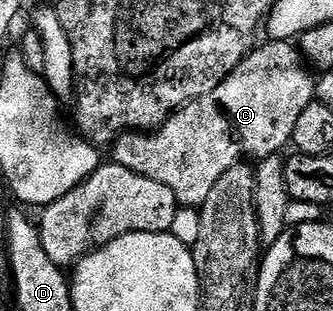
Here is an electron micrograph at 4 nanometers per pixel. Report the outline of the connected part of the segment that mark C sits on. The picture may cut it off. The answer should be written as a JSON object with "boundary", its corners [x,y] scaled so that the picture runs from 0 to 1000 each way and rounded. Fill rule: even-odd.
{"boundary":[[[817,125],[799,135],[799,145],[775,141],[730,203],[718,203],[718,215],[706,215],[706,228],[694,228],[658,280],[646,280],[646,293],[568,325],[474,415],[363,431],[333,469],[336,514],[381,537],[381,550],[405,550],[405,563],[429,563],[441,576],[465,576],[465,588],[514,601],[535,662],[598,666],[622,627],[634,627],[646,588],[658,588],[694,537],[727,527],[730,511],[787,511],[841,495],[844,476],[880,450],[898,370],[910,370],[910,357],[946,322],[946,248],[889,141]]]}

